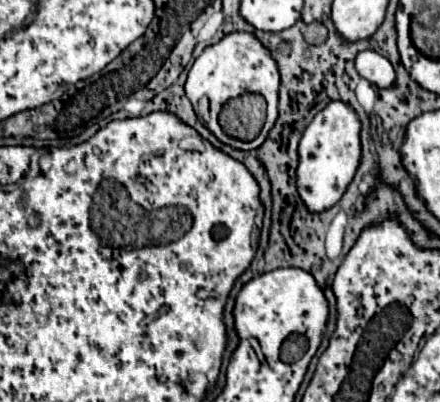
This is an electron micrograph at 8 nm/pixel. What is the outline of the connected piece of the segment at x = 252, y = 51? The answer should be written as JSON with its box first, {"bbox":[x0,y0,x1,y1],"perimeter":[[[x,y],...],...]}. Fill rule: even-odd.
{"bbox":[185,32,279,150],"perimeter":[[[231,32],[227,36],[223,36],[217,44],[207,46],[201,56],[193,62],[187,82],[185,82],[185,94],[191,100],[191,104],[199,104],[203,98],[209,100],[210,120],[209,127],[215,124],[216,130],[219,133],[218,116],[225,102],[229,102],[231,98],[239,96],[239,94],[247,94],[247,92],[261,92],[267,100],[267,118],[265,118],[265,126],[261,130],[261,134],[251,140],[251,142],[243,142],[234,138],[217,138],[220,142],[239,148],[239,150],[257,150],[269,130],[273,128],[275,120],[278,118],[278,96],[279,96],[279,66],[273,60],[273,56],[269,54],[269,50],[257,40],[255,34],[249,32]]]}

